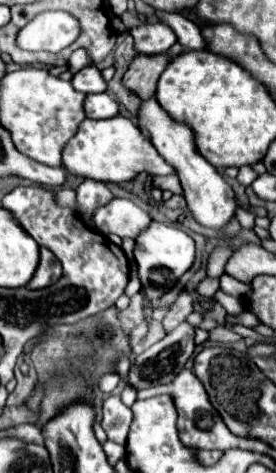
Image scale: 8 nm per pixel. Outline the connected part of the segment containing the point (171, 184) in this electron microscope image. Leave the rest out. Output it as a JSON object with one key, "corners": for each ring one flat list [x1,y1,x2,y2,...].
{"corners":[[166,175,166,177,154,177,152,179,152,187,158,187,158,189,168,189,172,193,182,193,182,187,180,187,180,179,178,175]]}

